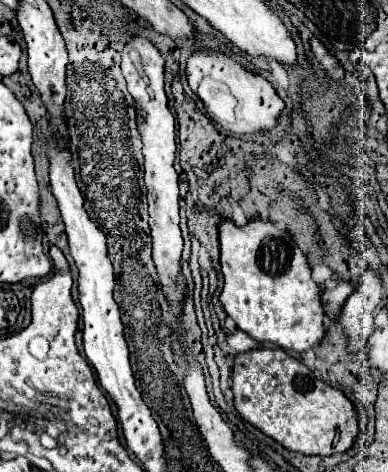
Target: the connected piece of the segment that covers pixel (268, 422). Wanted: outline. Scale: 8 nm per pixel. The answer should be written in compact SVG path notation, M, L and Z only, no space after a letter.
M258 347L234 357L232 391L236 411L290 451L332 455L346 451L358 435L358 417L342 391L318 381L314 373L280 347Z

